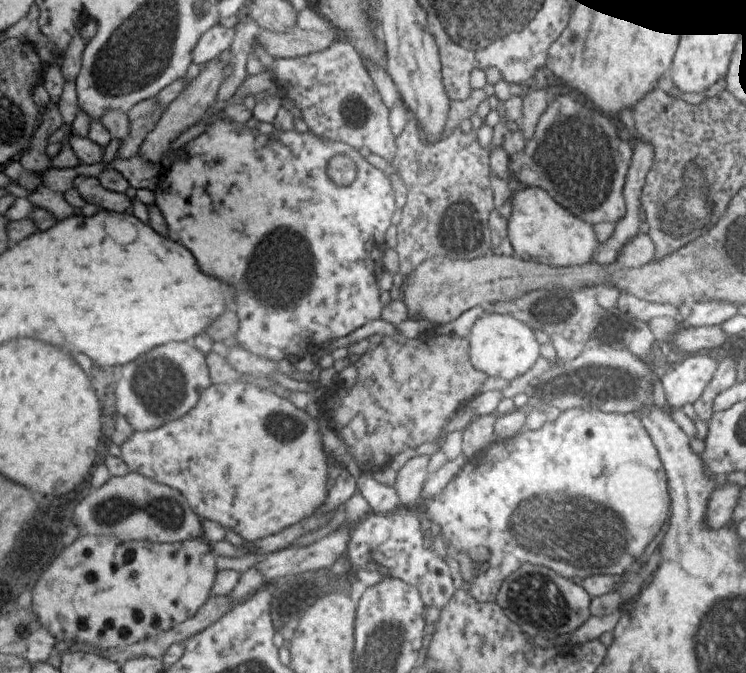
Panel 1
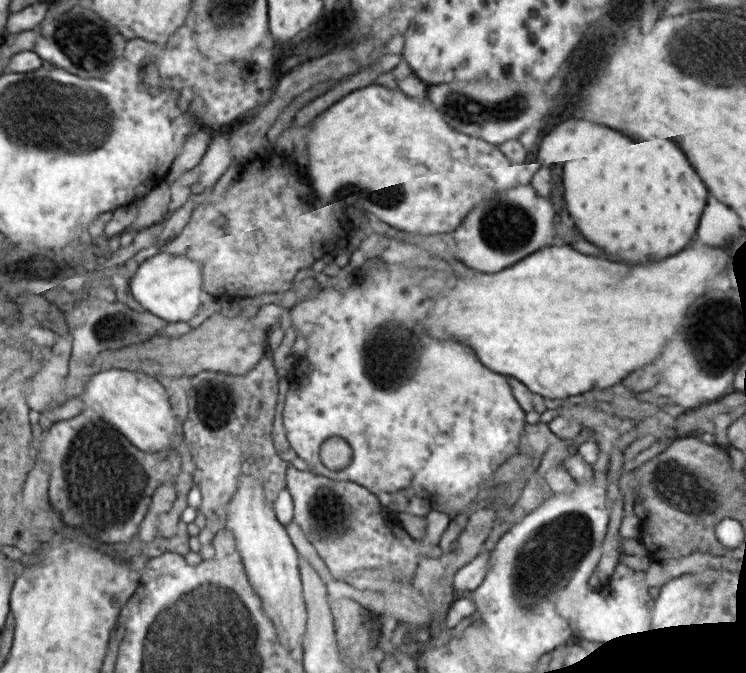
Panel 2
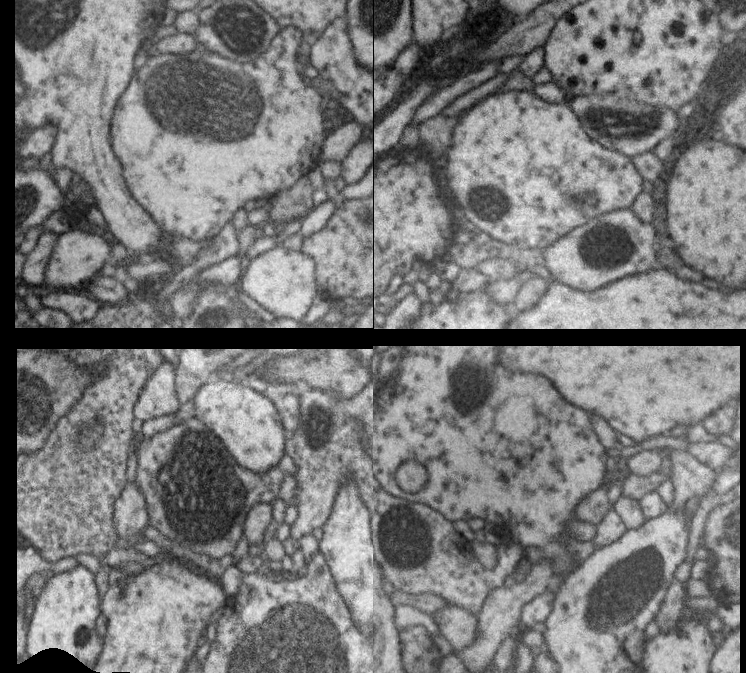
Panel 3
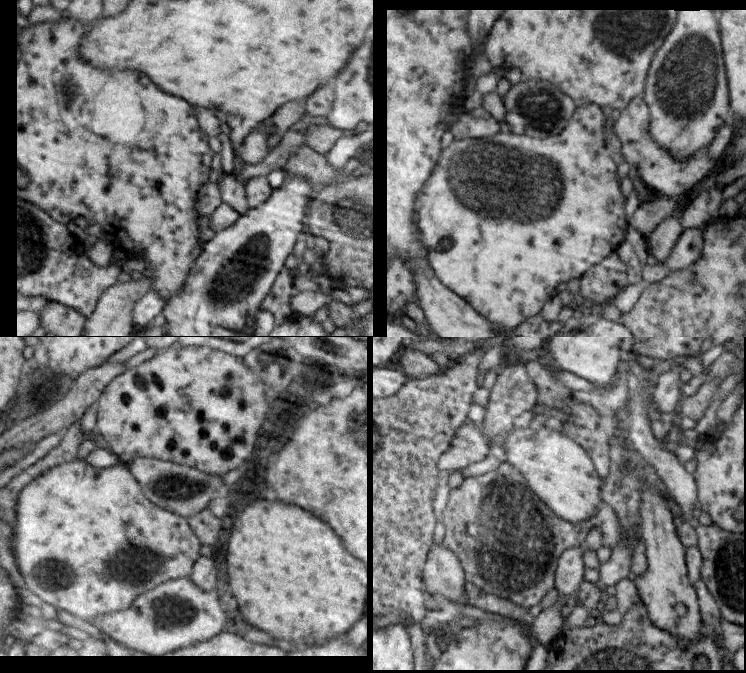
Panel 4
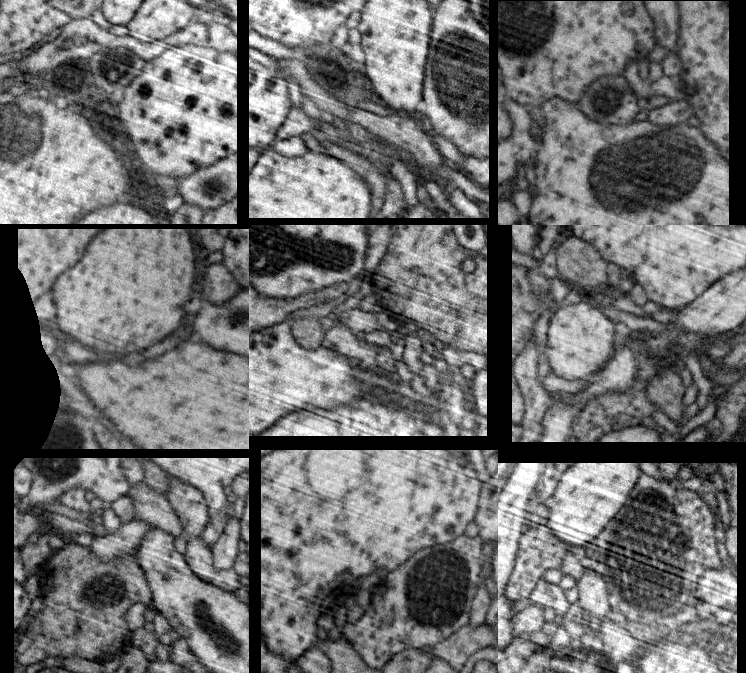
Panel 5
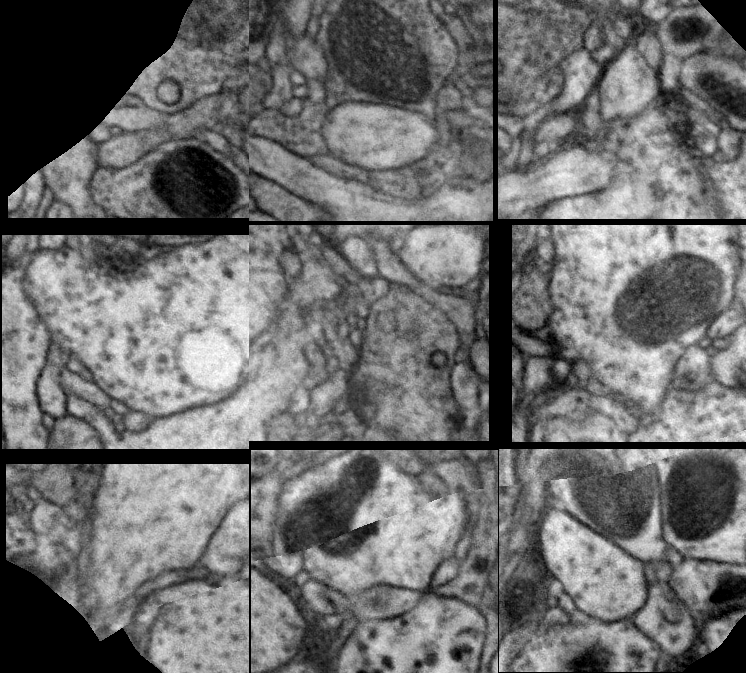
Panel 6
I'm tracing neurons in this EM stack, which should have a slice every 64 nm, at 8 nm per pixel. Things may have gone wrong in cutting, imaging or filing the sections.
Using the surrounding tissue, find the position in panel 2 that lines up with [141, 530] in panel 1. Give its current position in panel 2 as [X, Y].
[485, 88]

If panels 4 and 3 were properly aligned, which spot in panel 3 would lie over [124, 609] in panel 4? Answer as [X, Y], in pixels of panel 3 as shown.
[561, 242]

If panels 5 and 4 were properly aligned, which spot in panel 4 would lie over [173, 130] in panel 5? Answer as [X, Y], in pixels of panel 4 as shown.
[211, 429]

